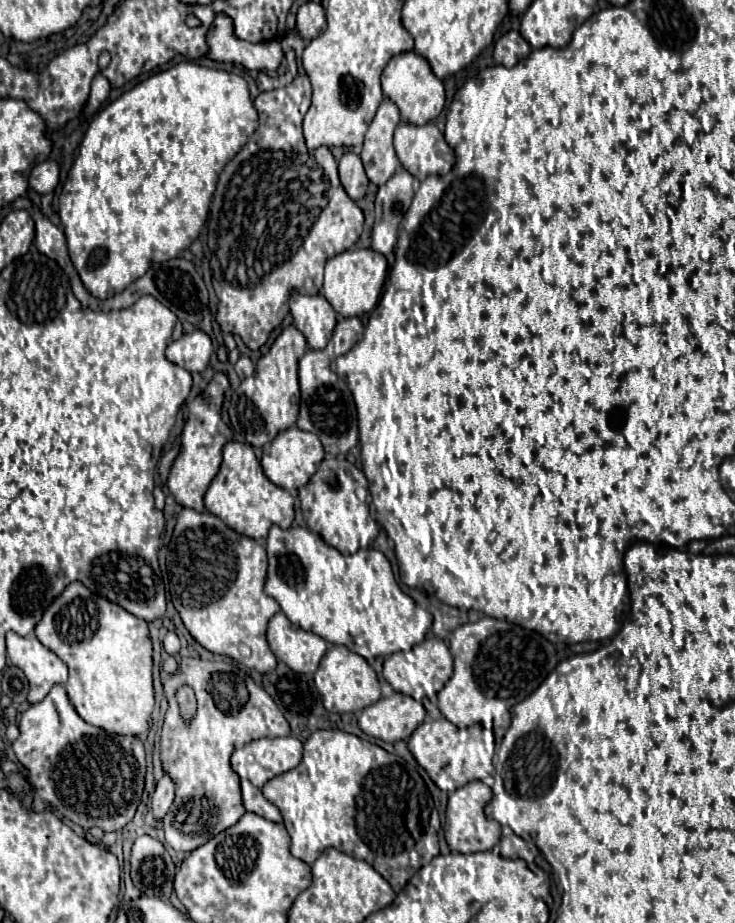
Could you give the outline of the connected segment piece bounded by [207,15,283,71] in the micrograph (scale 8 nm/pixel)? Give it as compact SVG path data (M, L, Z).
M217 15L215 23L207 35L209 57L215 61L239 63L245 69L257 71L277 71L283 61L283 51L279 39L249 43L233 35L233 23L227 15Z

